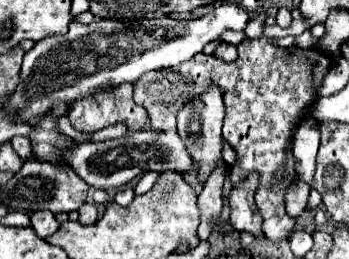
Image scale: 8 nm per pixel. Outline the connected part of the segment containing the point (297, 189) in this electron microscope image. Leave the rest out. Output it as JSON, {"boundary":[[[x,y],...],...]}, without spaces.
{"boundary":[[[298,177],[292,179],[290,187],[284,193],[284,205],[286,205],[286,213],[290,217],[298,217],[304,211],[306,201],[308,201],[308,193],[310,193],[310,189],[302,179],[298,179]]]}

